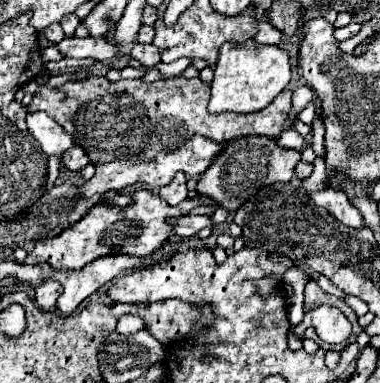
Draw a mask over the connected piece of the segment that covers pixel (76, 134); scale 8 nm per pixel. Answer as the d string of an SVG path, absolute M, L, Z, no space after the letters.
M87 77L83 81L69 81L53 89L39 87L29 111L45 111L53 117L79 147L85 149L91 165L109 161L145 161L161 149L173 149L183 145L189 137L203 135L211 141L229 141L247 135L277 137L291 109L291 89L285 89L273 105L261 109L261 113L221 113L211 115L208 111L210 87L199 77L169 77L155 83L143 83L141 79L109 81L107 77Z

